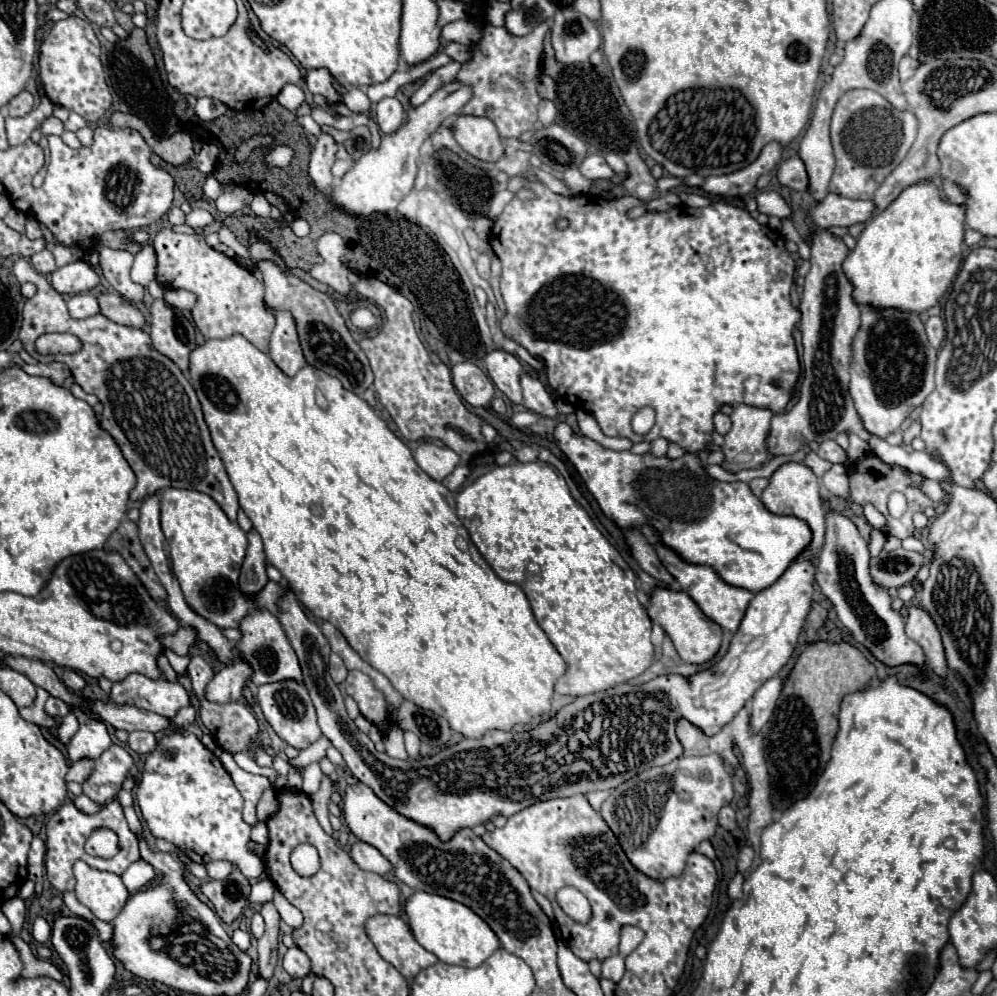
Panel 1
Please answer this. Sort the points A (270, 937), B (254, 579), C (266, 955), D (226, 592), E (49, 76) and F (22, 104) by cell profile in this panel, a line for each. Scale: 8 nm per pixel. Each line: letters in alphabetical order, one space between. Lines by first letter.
A C
B
D
E
F

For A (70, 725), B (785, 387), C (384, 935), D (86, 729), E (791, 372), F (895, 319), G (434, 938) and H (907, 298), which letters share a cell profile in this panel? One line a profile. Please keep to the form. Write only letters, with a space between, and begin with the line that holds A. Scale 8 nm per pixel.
A
B E
C
D
F
G
H

